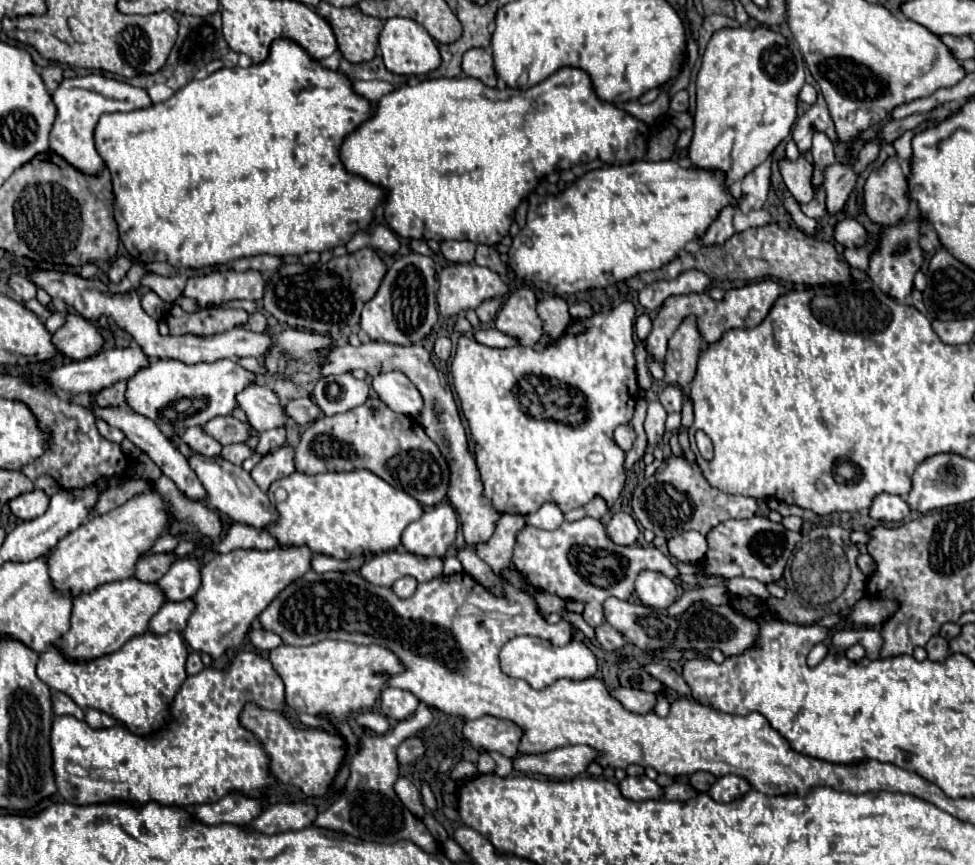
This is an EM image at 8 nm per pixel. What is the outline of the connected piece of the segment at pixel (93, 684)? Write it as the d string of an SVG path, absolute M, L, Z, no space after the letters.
M146 632L128 640L118 652L106 654L90 662L68 662L62 652L54 646L40 654L38 676L50 688L70 696L82 710L96 708L116 722L124 724L130 732L138 736L148 736L168 724L168 704L172 696L180 690L180 684L186 680L186 658L188 648L178 632L168 632L164 636L154 636Z

